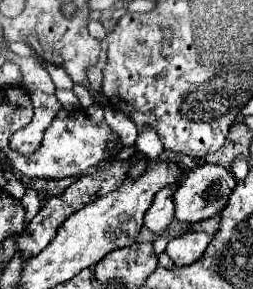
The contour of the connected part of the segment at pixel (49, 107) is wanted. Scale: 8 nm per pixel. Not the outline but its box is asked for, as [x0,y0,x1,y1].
[30,91,62,131]

